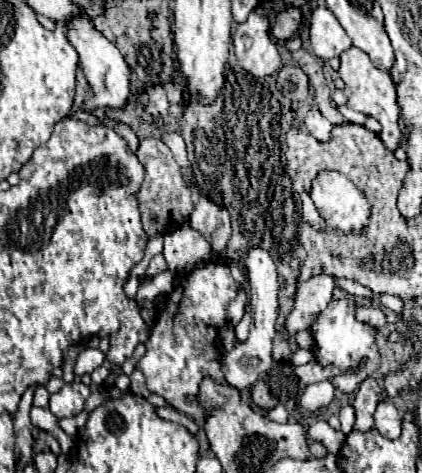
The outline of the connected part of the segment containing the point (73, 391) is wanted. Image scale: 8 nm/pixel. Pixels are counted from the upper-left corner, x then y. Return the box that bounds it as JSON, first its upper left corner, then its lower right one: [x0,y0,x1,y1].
[49,382,89,418]

